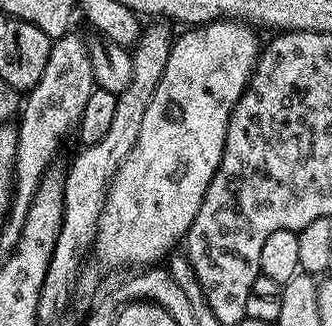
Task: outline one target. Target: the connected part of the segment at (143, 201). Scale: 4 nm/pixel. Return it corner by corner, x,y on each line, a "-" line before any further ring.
240,20
207,22
182,32
180,38
178,35
172,41
165,72
157,84
157,92
153,92
153,100
149,100
145,120
141,120
141,136
137,136
137,144
125,156
121,168
117,168
107,190
95,233
93,258
111,270
118,266
146,268
162,263
178,247
175,245
186,239
209,188
209,180
213,180
221,164
229,116
237,100
241,100
259,58
261,41
255,35
256,27

